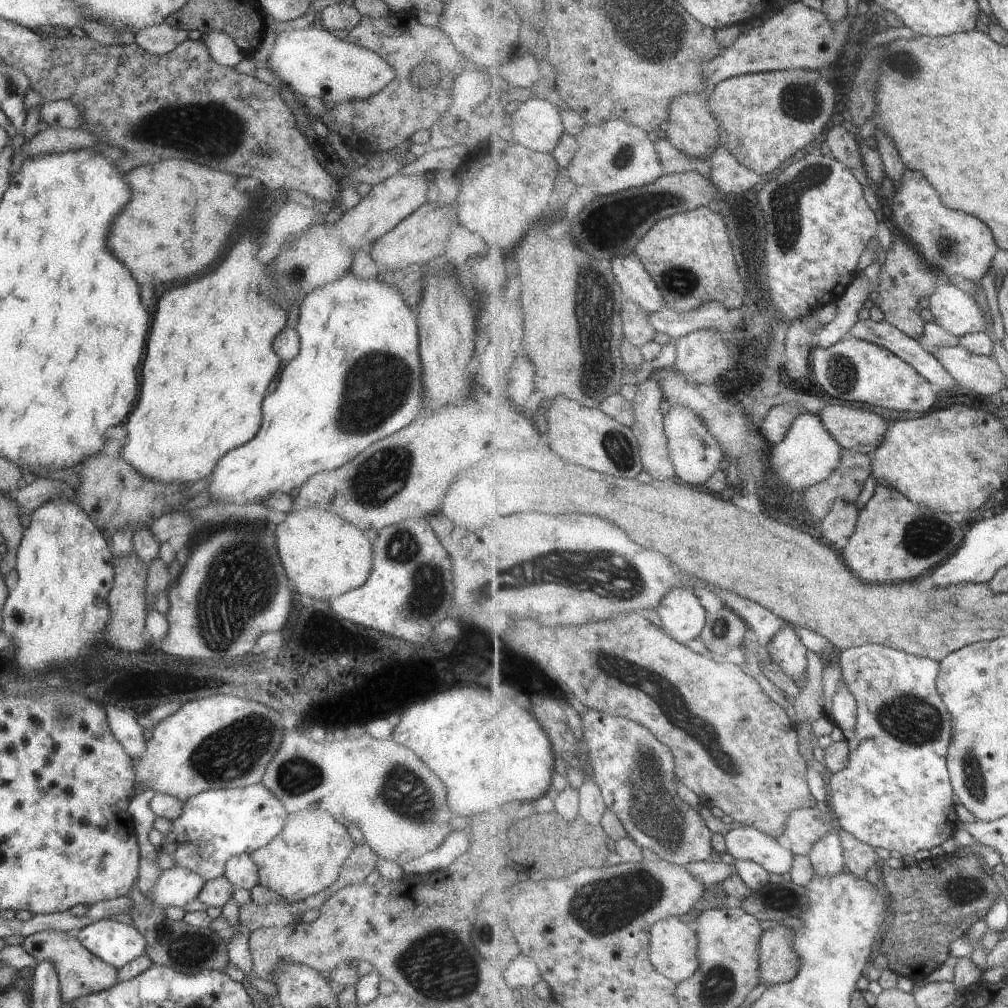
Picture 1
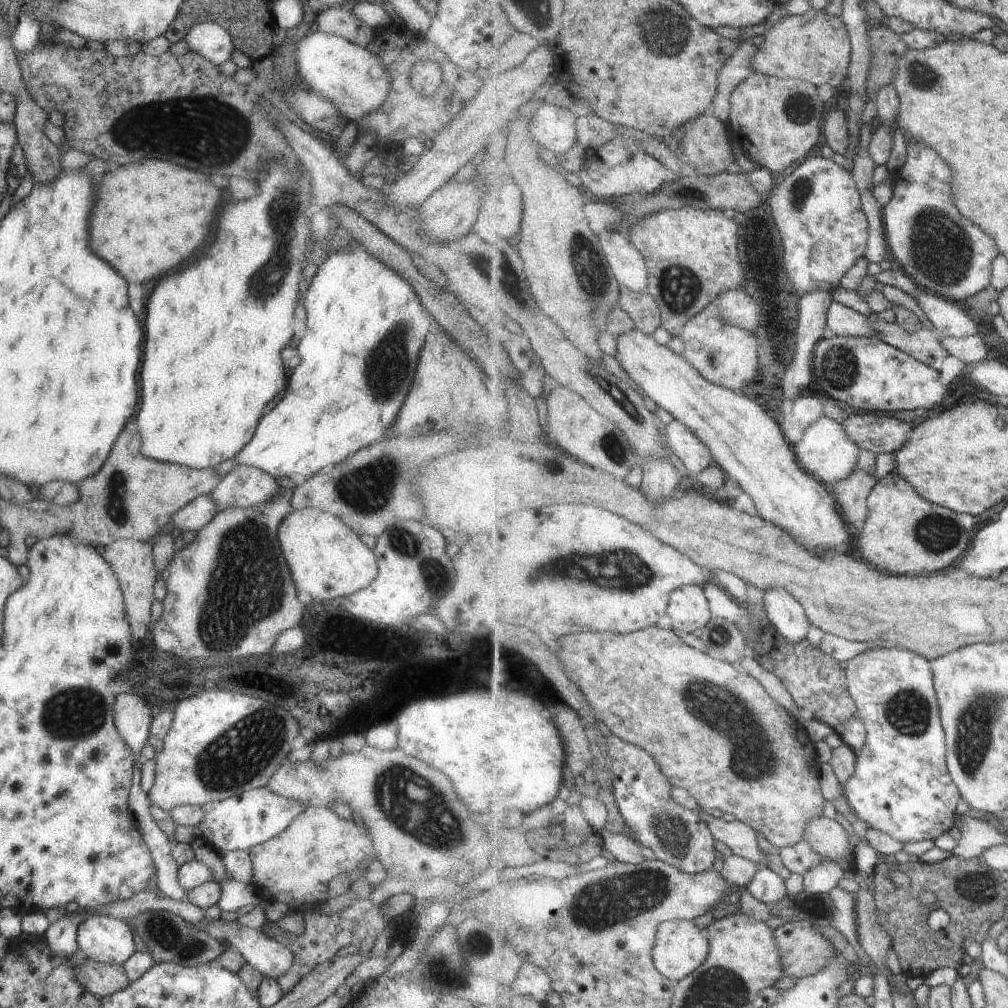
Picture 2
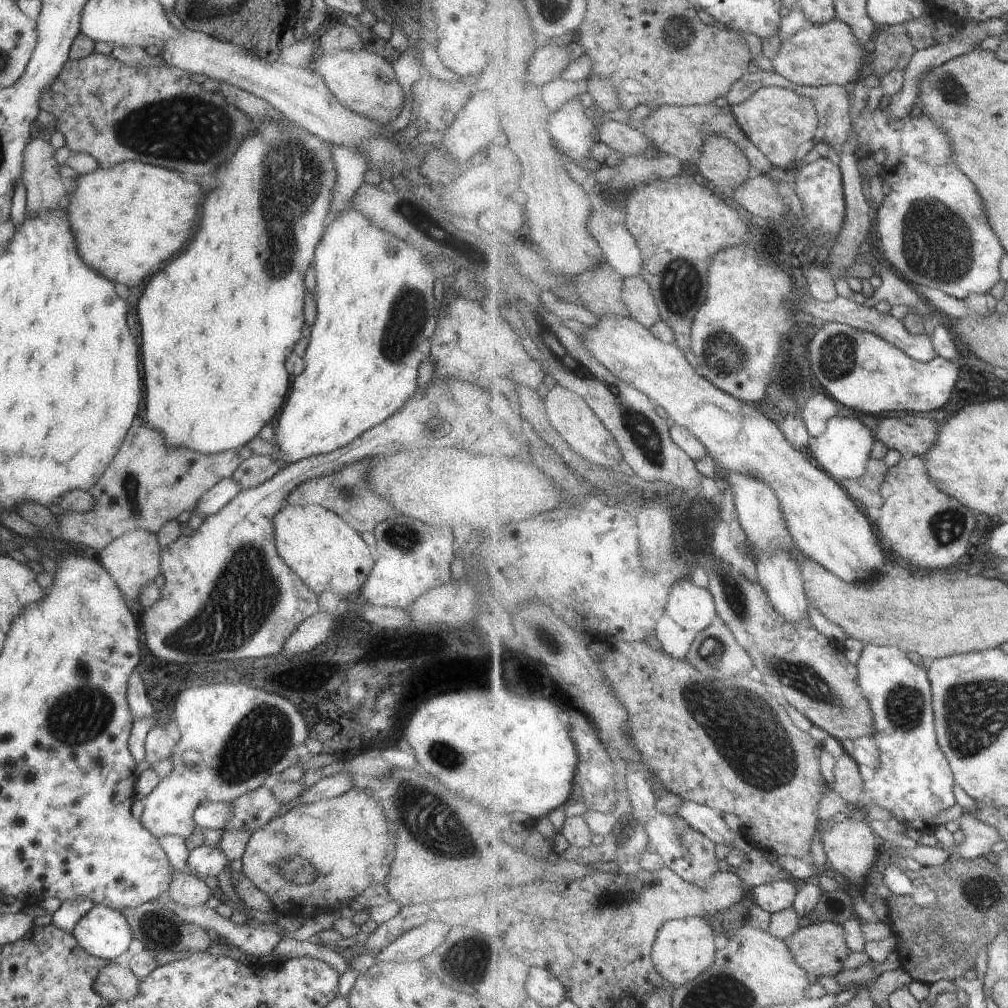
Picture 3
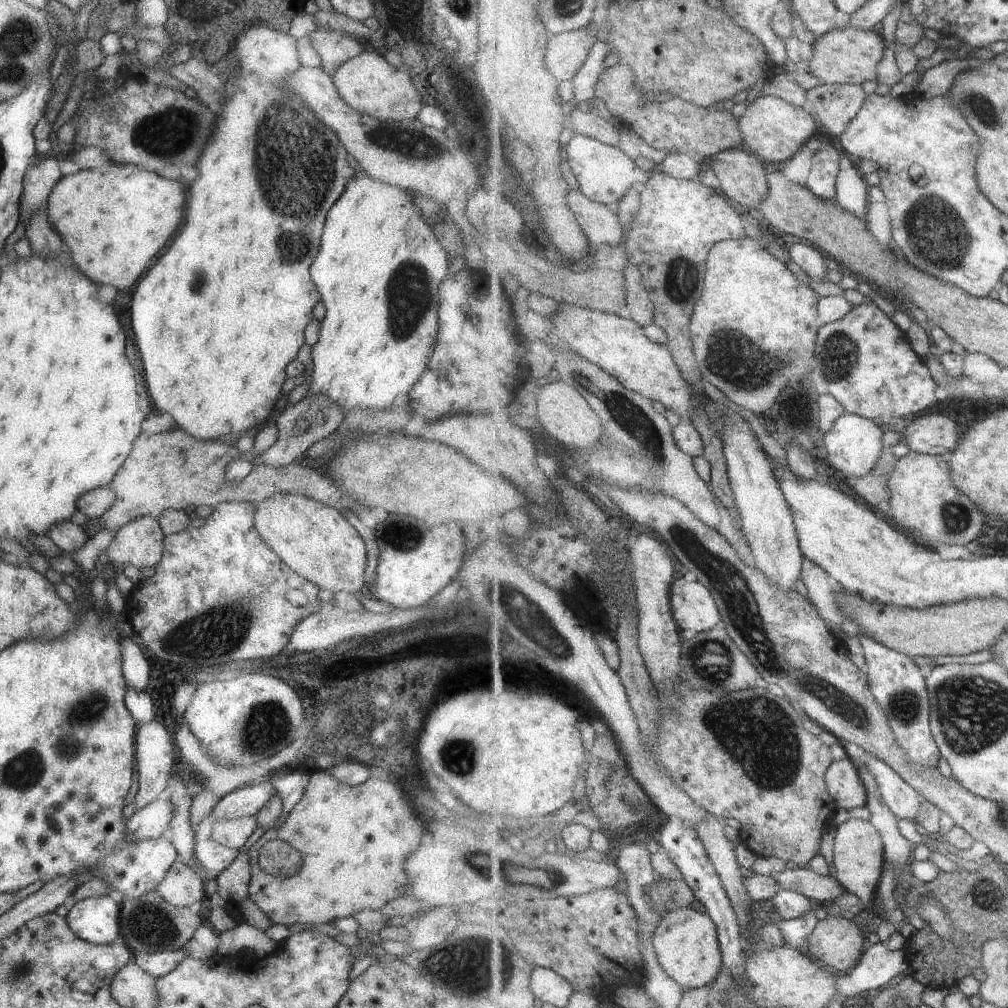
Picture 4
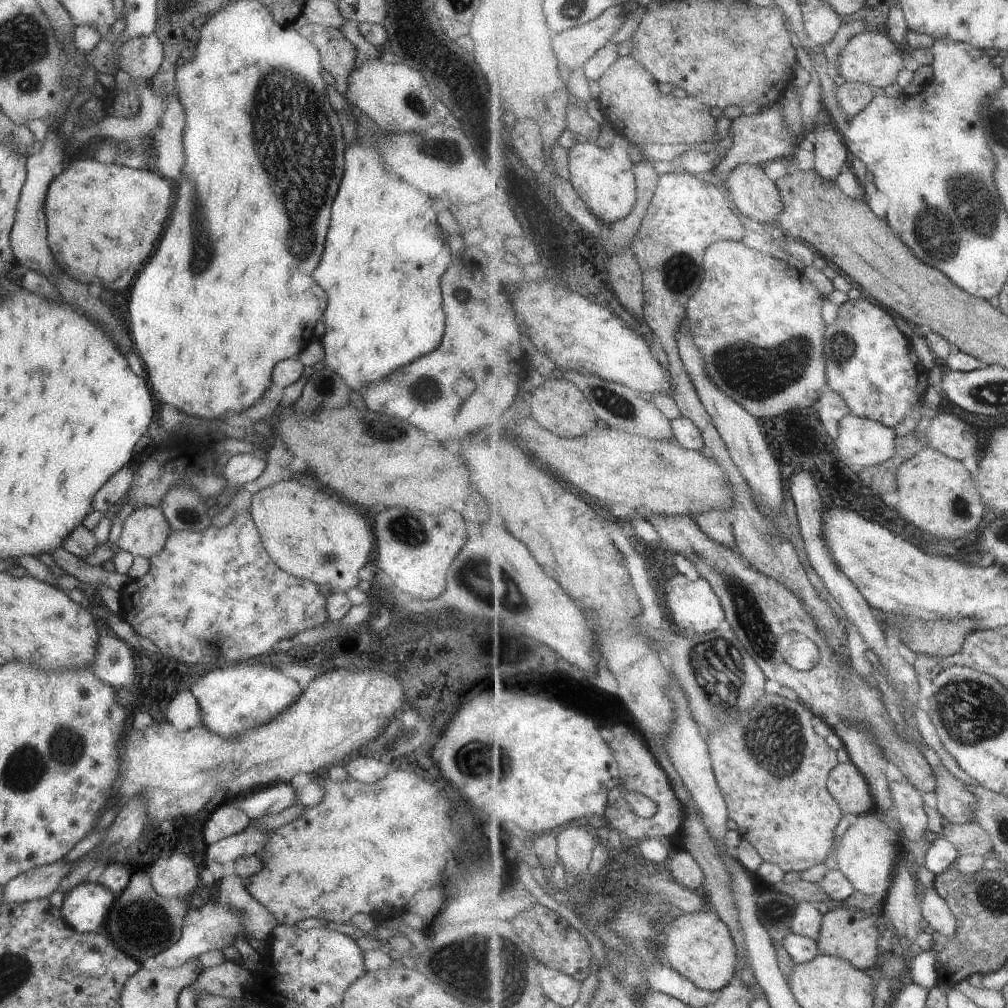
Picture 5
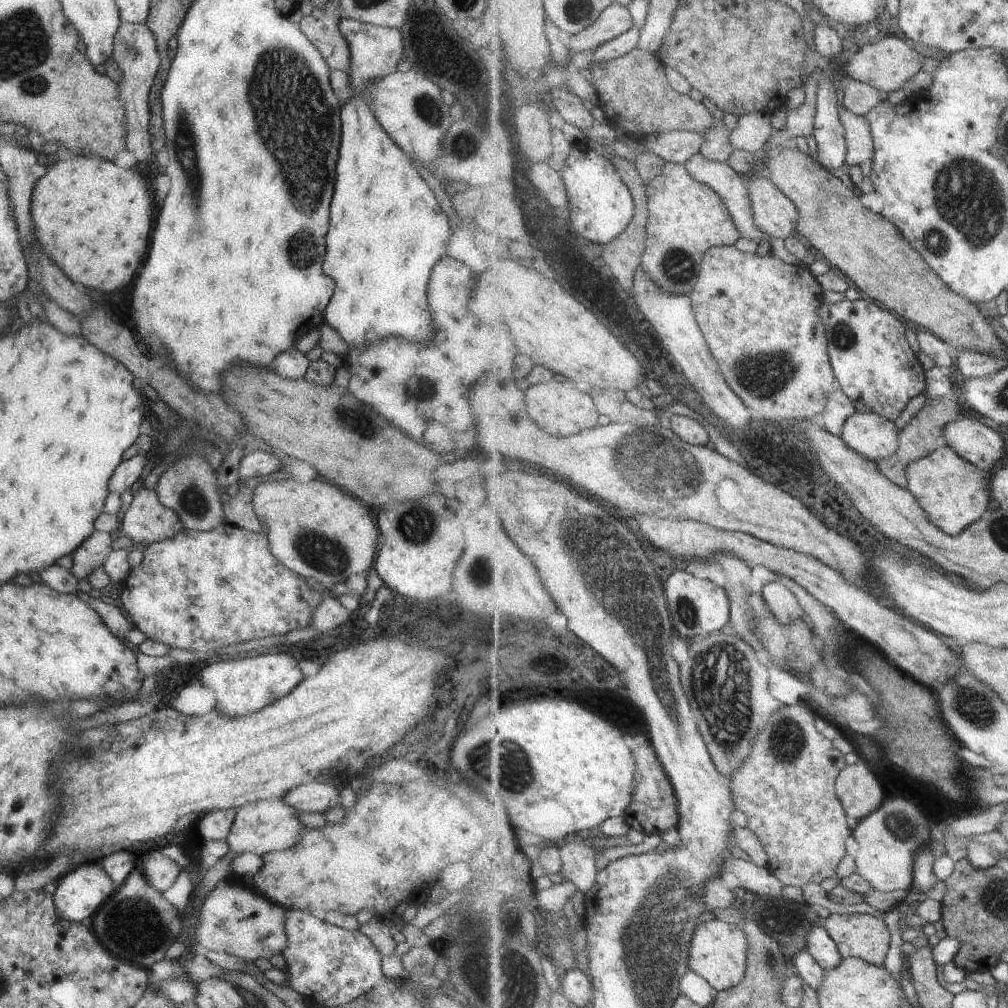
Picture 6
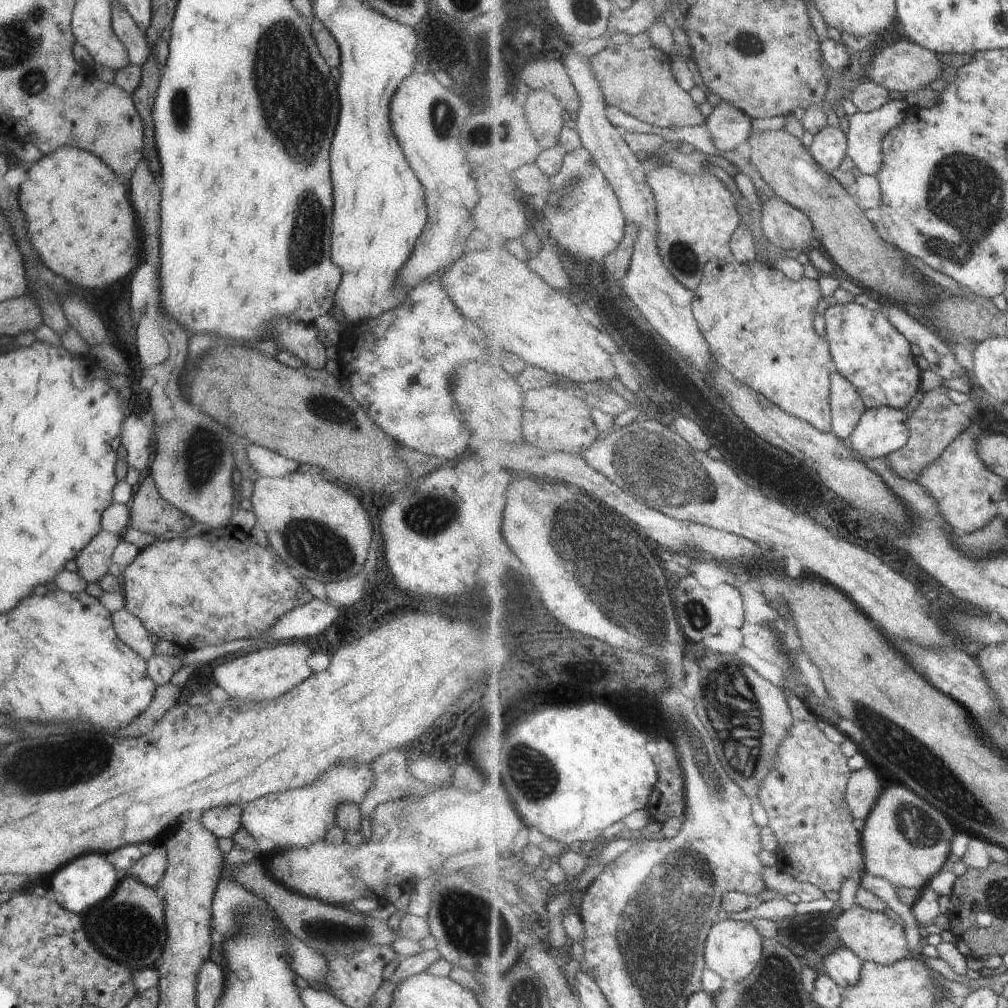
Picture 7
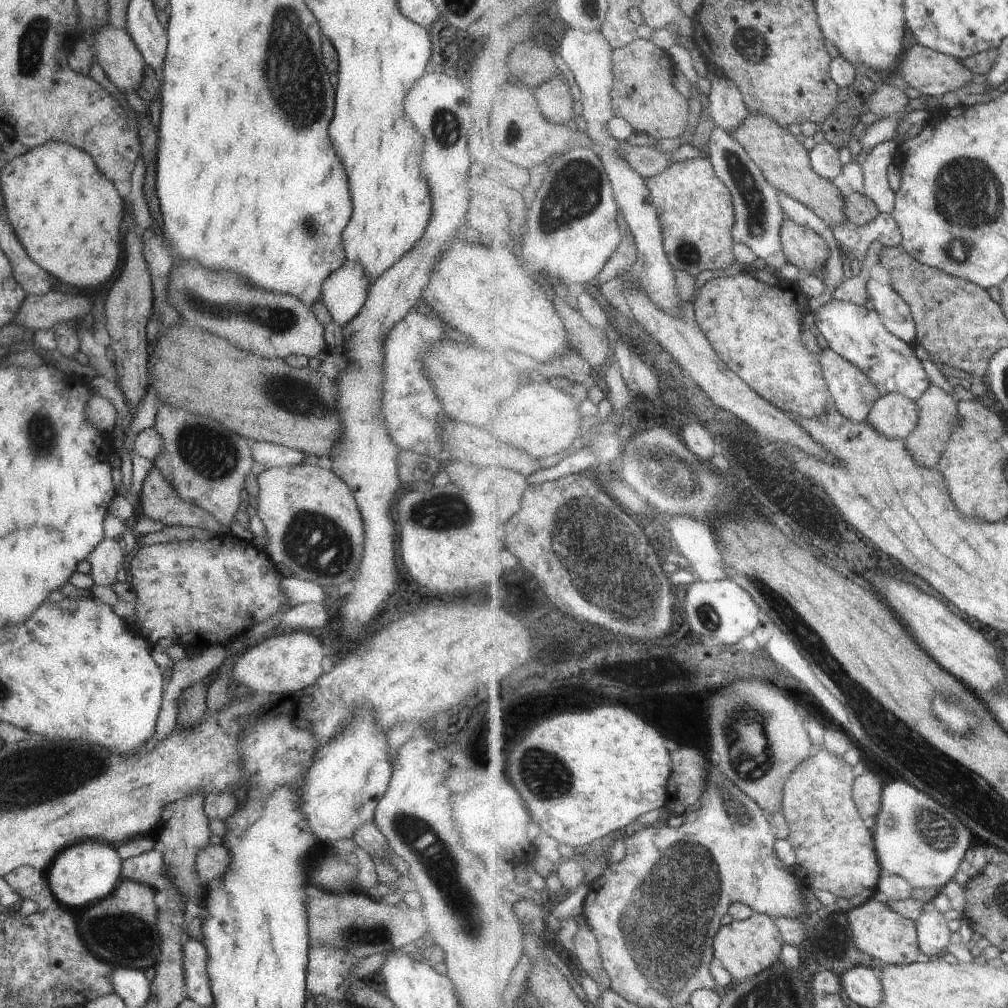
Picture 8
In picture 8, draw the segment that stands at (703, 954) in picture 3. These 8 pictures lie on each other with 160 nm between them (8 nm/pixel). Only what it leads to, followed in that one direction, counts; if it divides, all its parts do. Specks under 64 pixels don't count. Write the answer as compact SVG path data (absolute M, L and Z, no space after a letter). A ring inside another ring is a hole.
M756 913L748 920L734 920L729 925L721 926L714 940L714 958L721 960L735 982L758 976L779 961L783 950L784 938L775 926L774 919L768 915Z

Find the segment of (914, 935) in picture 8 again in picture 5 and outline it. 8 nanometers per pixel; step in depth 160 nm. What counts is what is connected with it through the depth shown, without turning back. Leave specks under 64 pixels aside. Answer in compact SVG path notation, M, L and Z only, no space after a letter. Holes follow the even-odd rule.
M837 905L824 914L817 944L823 954L843 957L857 968L869 970L869 968L878 965L882 959L883 953L880 944L877 944L882 928L881 922L873 919L868 913L844 905Z

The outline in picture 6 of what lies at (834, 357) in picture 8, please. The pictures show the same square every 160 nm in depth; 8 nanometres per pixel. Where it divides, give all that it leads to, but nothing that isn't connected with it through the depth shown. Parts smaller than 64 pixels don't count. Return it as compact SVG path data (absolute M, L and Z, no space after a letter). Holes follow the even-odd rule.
M839 388L829 395L828 406L825 407L820 423L829 432L841 437L847 419L851 418L857 411L849 396L843 392L843 389Z

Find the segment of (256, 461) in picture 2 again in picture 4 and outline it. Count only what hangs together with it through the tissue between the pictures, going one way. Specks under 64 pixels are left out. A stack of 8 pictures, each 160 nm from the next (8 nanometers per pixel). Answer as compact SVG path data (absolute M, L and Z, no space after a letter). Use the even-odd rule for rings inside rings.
M361 173L360 176L351 177L337 200L329 207L320 236L320 245L308 268L310 279L313 281L317 292L320 294L320 302L324 306L325 314L320 321L318 341L310 352L313 372L308 378L311 380L307 395L318 395L321 393L332 400L332 403L339 405L342 413L351 408L377 408L384 410L391 404L403 401L409 387L416 382L417 377L423 372L427 364L430 352L433 352L434 342L438 331L438 286L447 275L447 258L445 251L437 237L431 223L420 215L420 210L413 204L414 195L404 191L395 185L390 185Z

